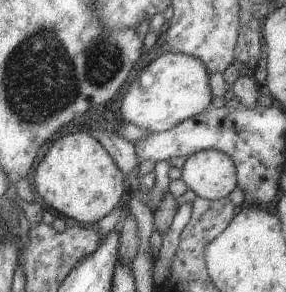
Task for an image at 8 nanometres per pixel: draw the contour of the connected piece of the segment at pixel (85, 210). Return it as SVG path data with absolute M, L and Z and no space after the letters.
M86 132L55 140L34 169L34 187L46 207L78 223L97 223L110 213L124 193L123 175L108 152Z

